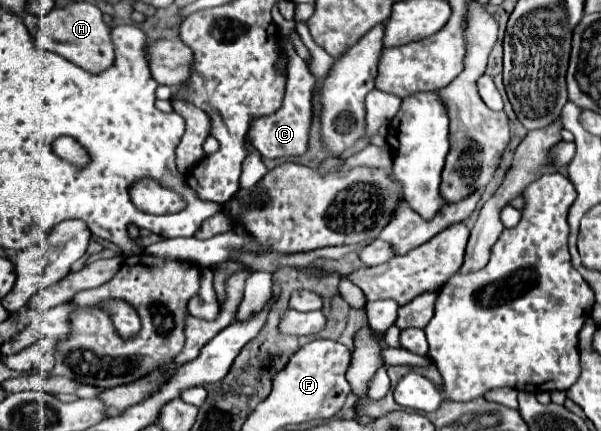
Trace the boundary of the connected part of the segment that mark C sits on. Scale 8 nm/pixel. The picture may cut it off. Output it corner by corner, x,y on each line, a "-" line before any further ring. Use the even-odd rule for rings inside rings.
284,38
288,44
288,52
292,52
292,64
288,66
288,82
286,82
286,94
280,110
276,110
270,116
256,118
250,124
248,136
254,148
260,150
262,158
288,158
288,156
300,156
308,150
308,130
310,130
310,116
312,116
312,88
316,78
308,72
306,62
292,50
292,44

